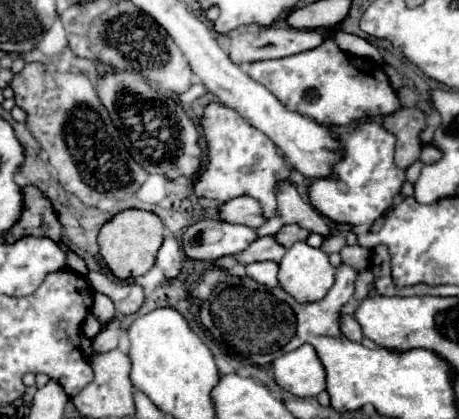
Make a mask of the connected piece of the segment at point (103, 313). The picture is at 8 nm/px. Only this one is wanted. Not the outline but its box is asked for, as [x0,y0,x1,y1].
[92,294,118,326]

